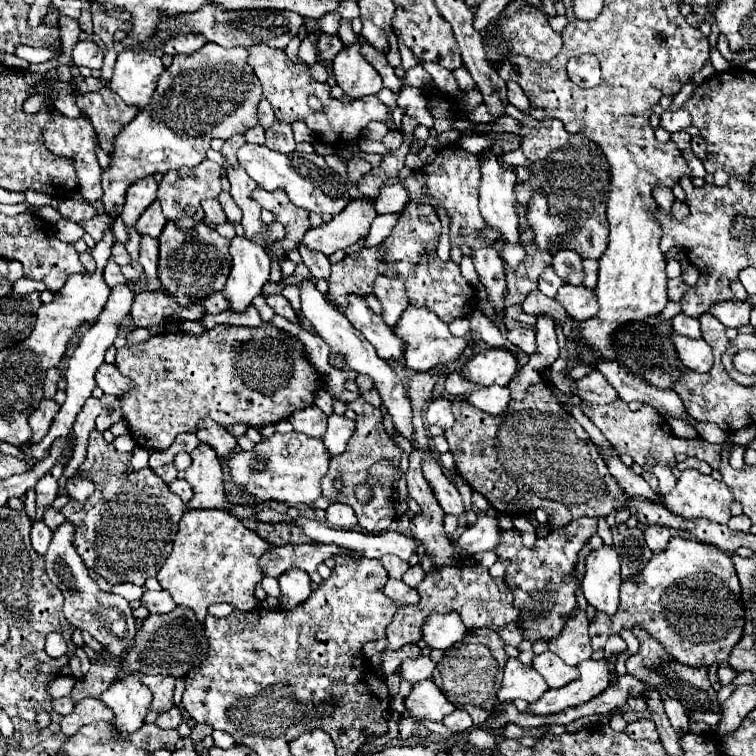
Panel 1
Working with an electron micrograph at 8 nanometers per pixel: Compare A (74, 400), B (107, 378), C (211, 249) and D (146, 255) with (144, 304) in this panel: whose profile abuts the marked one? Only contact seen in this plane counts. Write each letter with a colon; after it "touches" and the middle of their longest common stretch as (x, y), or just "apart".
A: touches (131, 304)
B: apart
C: touches (171, 294)
D: touches (151, 291)

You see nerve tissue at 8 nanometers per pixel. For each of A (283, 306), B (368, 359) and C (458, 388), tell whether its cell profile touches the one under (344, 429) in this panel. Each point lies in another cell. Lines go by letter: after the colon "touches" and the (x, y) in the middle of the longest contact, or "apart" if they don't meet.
A: apart
B: apart
C: apart

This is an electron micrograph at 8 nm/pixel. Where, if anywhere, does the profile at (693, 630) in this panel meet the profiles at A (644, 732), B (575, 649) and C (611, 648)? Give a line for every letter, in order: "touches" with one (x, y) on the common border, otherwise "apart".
A: apart
B: touches (589, 637)
C: touches (609, 637)

